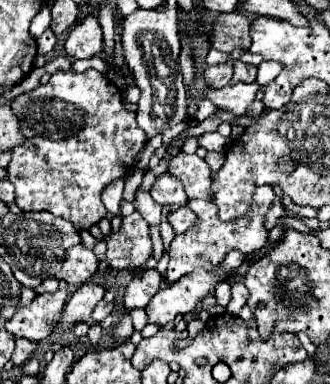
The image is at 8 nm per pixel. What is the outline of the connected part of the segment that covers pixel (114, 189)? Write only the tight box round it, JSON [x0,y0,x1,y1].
[103,179,125,215]

